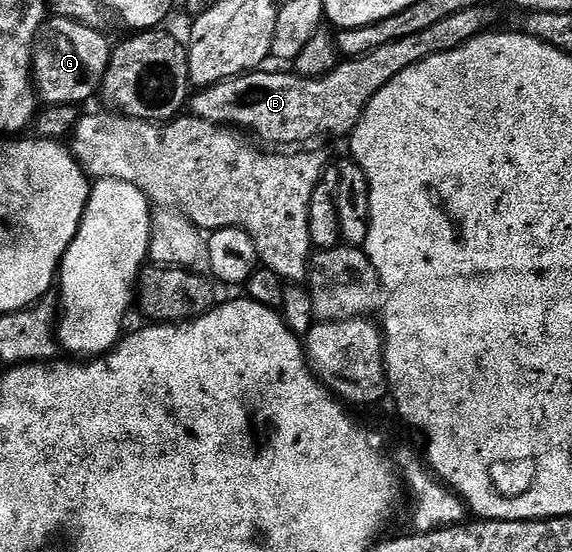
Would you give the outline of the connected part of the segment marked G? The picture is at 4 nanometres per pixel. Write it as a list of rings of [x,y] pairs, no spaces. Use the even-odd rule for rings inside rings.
[[[58,17],[48,18],[39,32],[38,40],[33,48],[33,86],[38,98],[44,104],[76,104],[83,105],[86,99],[91,99],[100,94],[103,78],[109,69],[112,44],[107,44],[107,39],[102,35],[99,27],[86,27],[77,21],[69,21]]]

